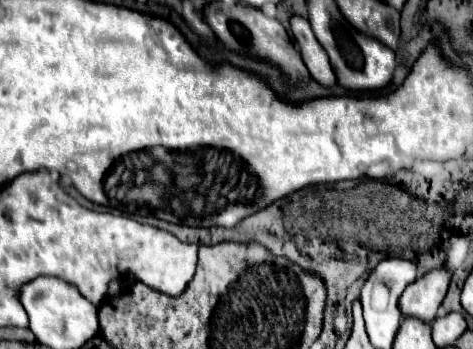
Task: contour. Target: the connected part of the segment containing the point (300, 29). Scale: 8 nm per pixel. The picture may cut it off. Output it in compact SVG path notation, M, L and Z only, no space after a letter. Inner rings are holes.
M301 16L291 18L291 32L299 46L299 52L303 56L303 62L315 82L321 86L333 86L337 82L337 76L333 74L333 68L329 64L329 56L325 54L325 48L317 42L309 22Z

